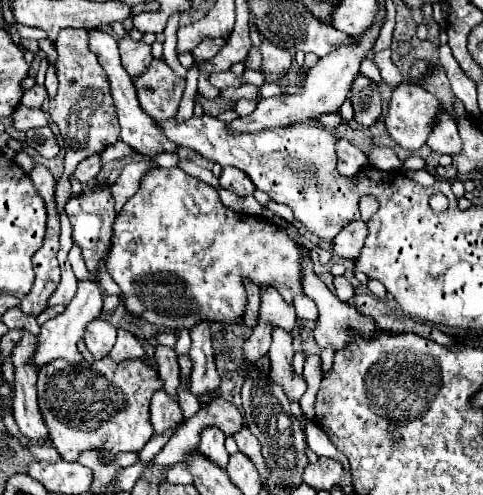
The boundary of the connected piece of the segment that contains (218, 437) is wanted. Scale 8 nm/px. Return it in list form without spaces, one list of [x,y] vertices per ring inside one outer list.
[[[205,428],[205,432],[201,432],[201,444],[199,444],[199,452],[205,454],[207,458],[211,458],[213,462],[217,462],[221,468],[225,468],[229,454],[223,446],[225,442],[225,434],[219,428]]]

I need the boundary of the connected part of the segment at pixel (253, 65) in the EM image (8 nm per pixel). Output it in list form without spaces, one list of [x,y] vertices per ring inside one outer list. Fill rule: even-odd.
[[[251,48],[247,54],[247,60],[245,60],[245,68],[261,72],[261,66],[263,66],[263,56],[261,56],[259,48]]]

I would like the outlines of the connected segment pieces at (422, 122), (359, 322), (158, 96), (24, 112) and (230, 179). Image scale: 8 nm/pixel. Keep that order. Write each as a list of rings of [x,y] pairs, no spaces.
[[[403,82],[393,90],[393,96],[391,96],[391,102],[389,102],[389,110],[387,110],[387,116],[385,116],[387,132],[393,136],[393,140],[401,148],[411,150],[411,152],[419,150],[427,140],[429,128],[431,128],[433,118],[437,116],[439,108],[441,108],[439,100],[433,94],[429,94],[425,88],[421,88],[417,84]]]
[[[305,260],[303,262],[303,288],[305,288],[305,296],[309,296],[311,300],[315,300],[317,308],[319,308],[319,320],[315,324],[315,340],[319,344],[319,348],[327,348],[327,346],[333,346],[335,350],[341,350],[345,344],[347,344],[347,330],[353,328],[353,330],[359,330],[363,336],[371,336],[377,328],[373,324],[373,320],[369,320],[367,316],[361,316],[359,312],[355,312],[355,308],[351,308],[349,304],[341,302],[337,296],[333,296],[329,292],[329,288],[317,278],[317,274],[313,272],[313,264],[311,260]]]
[[[153,60],[149,68],[135,80],[141,108],[155,120],[167,120],[177,114],[185,80],[179,78],[165,60]]]
[[[19,106],[15,112],[13,112],[13,122],[15,122],[15,128],[25,132],[29,128],[37,128],[37,126],[47,126],[49,120],[45,116],[43,110],[29,110],[25,106]]]
[[[223,168],[219,182],[225,190],[235,192],[237,196],[251,196],[257,190],[255,184],[249,180],[249,176],[245,176],[245,172],[241,172],[237,168]]]

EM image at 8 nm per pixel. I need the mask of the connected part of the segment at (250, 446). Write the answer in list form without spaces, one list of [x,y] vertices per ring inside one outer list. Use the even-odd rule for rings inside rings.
[[[243,428],[241,432],[235,432],[231,438],[237,442],[237,446],[239,446],[239,450],[241,450],[243,454],[247,454],[255,464],[259,464],[259,468],[261,468],[261,472],[263,472],[265,460],[263,460],[263,456],[261,456],[261,446],[259,446],[257,438],[255,438],[247,428]]]

